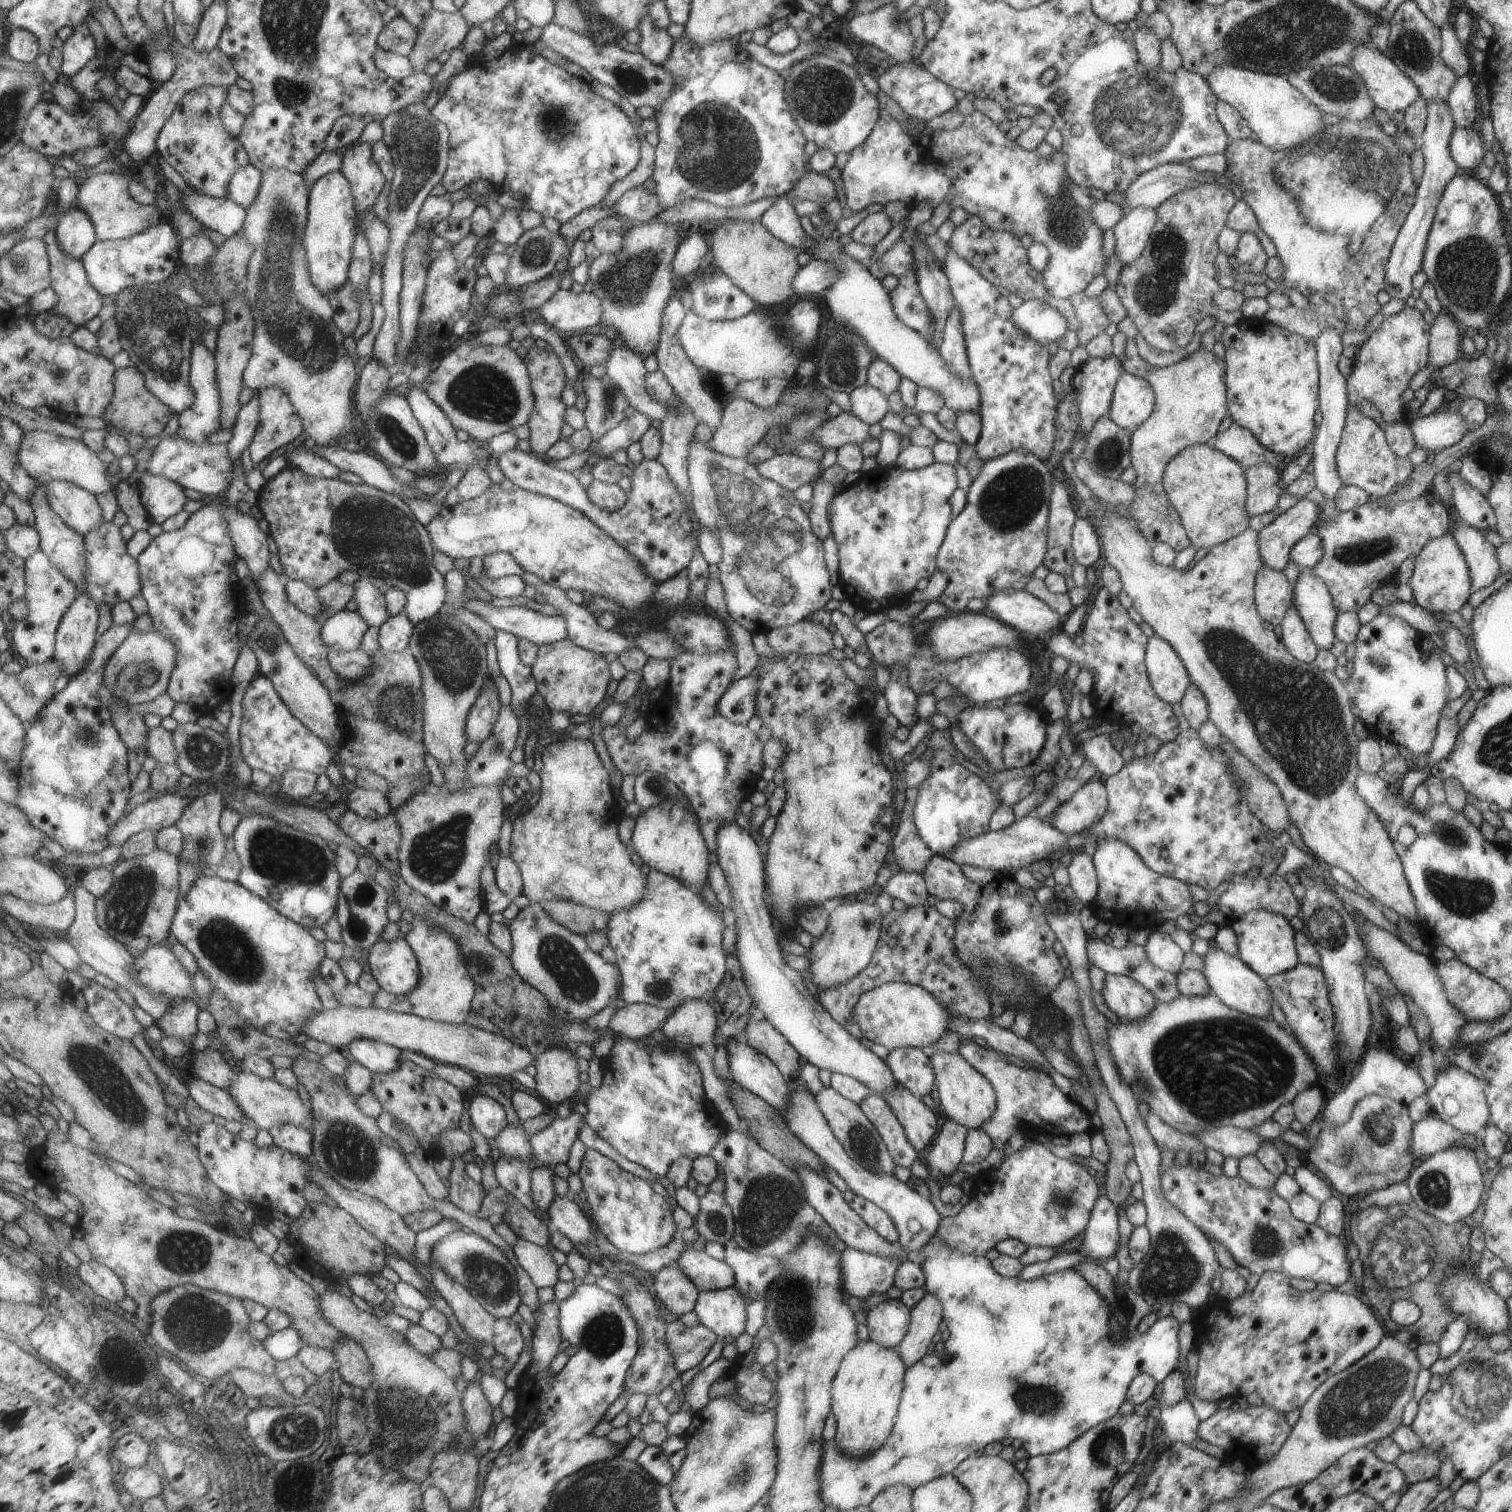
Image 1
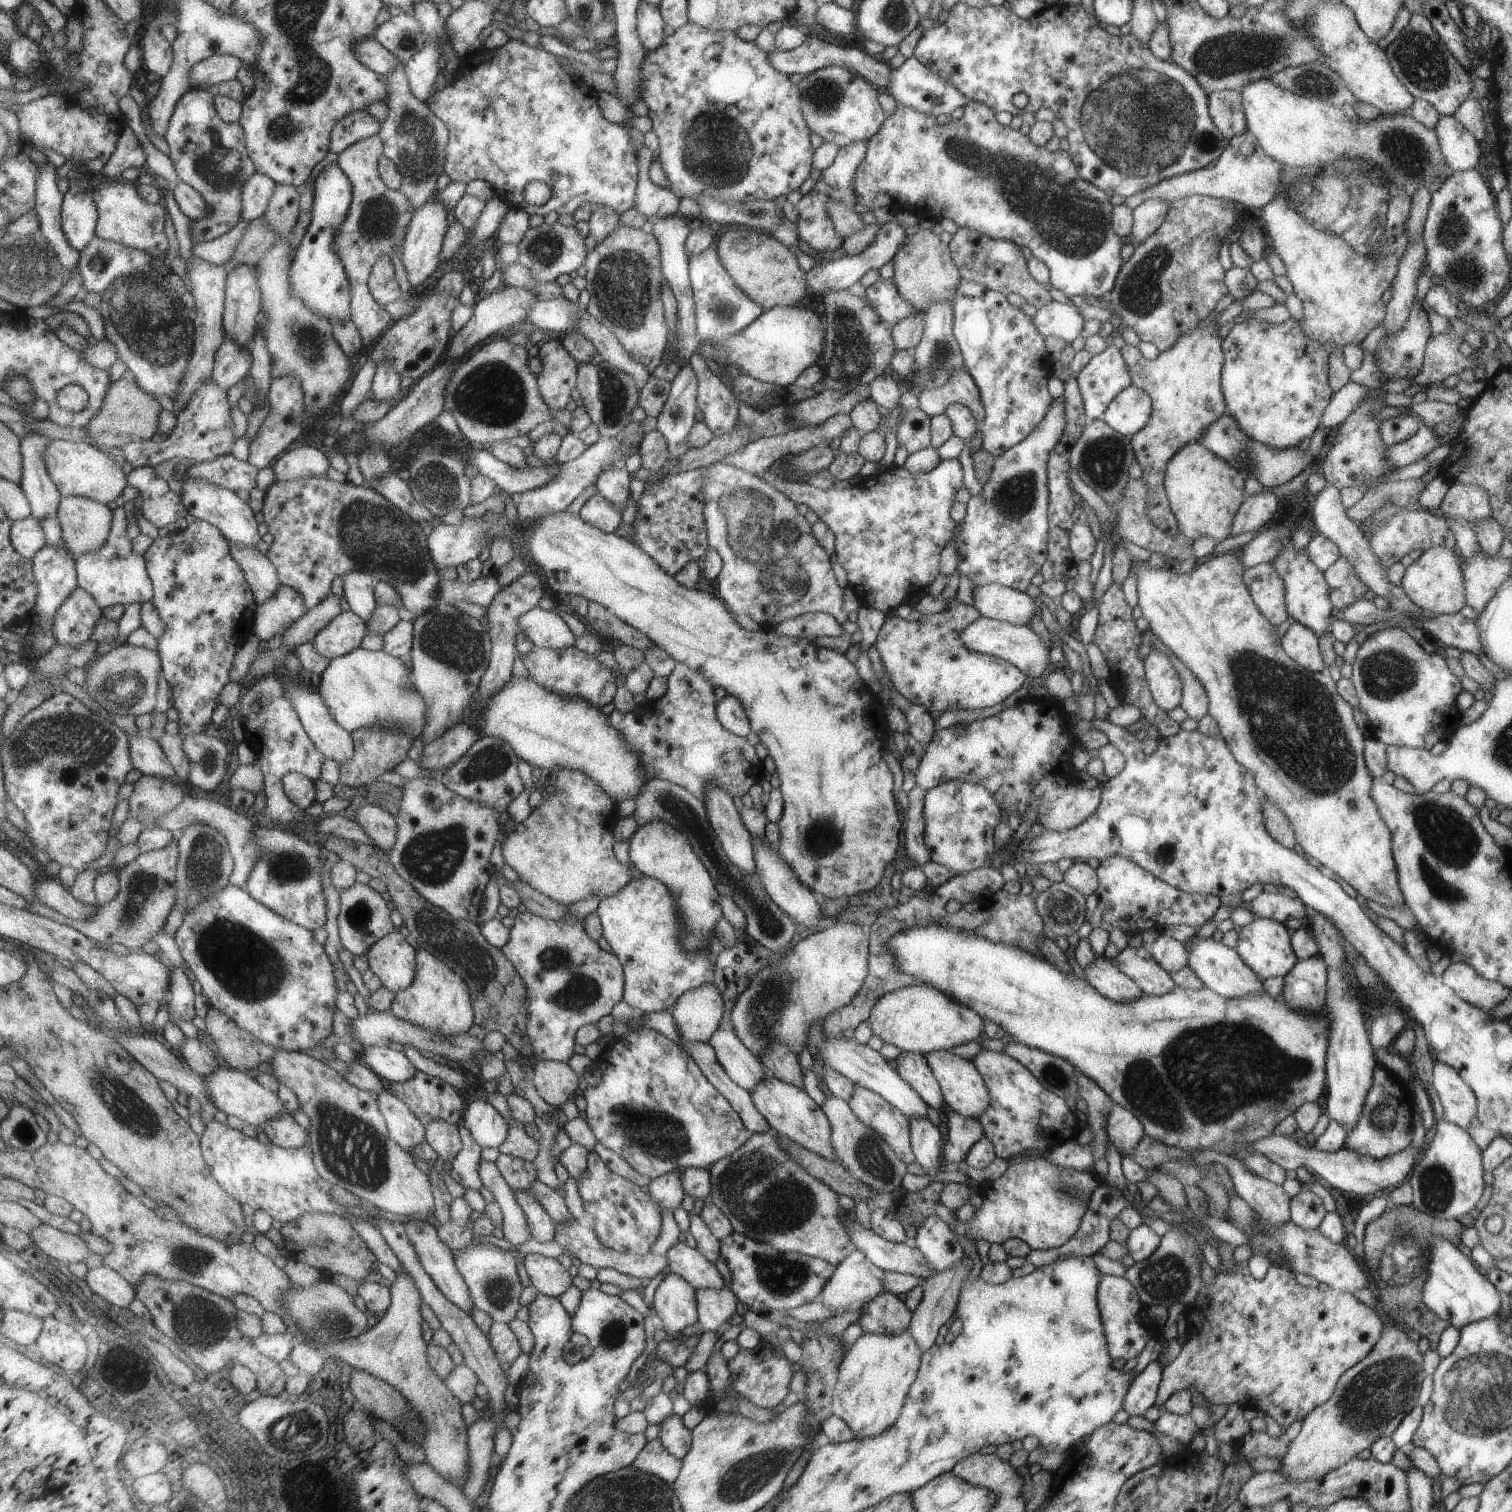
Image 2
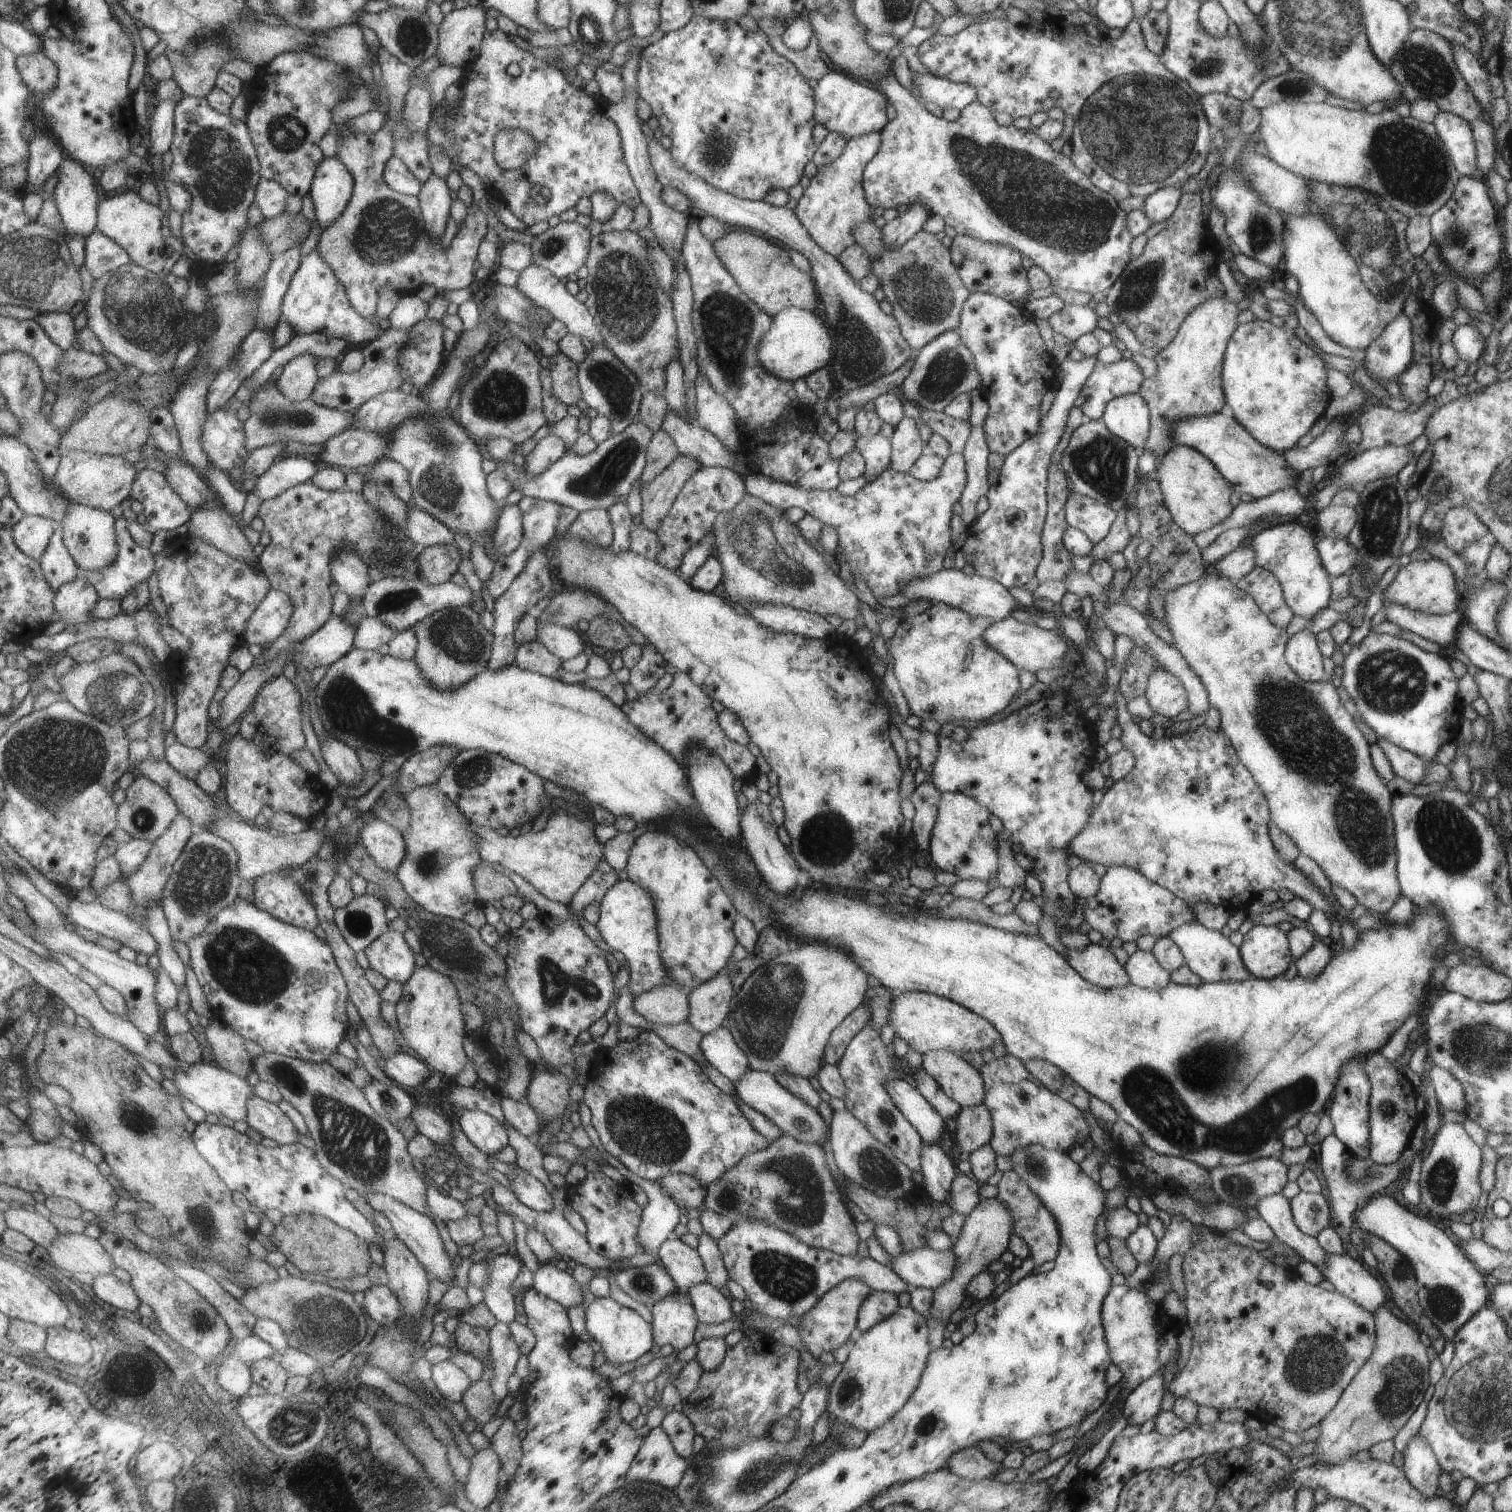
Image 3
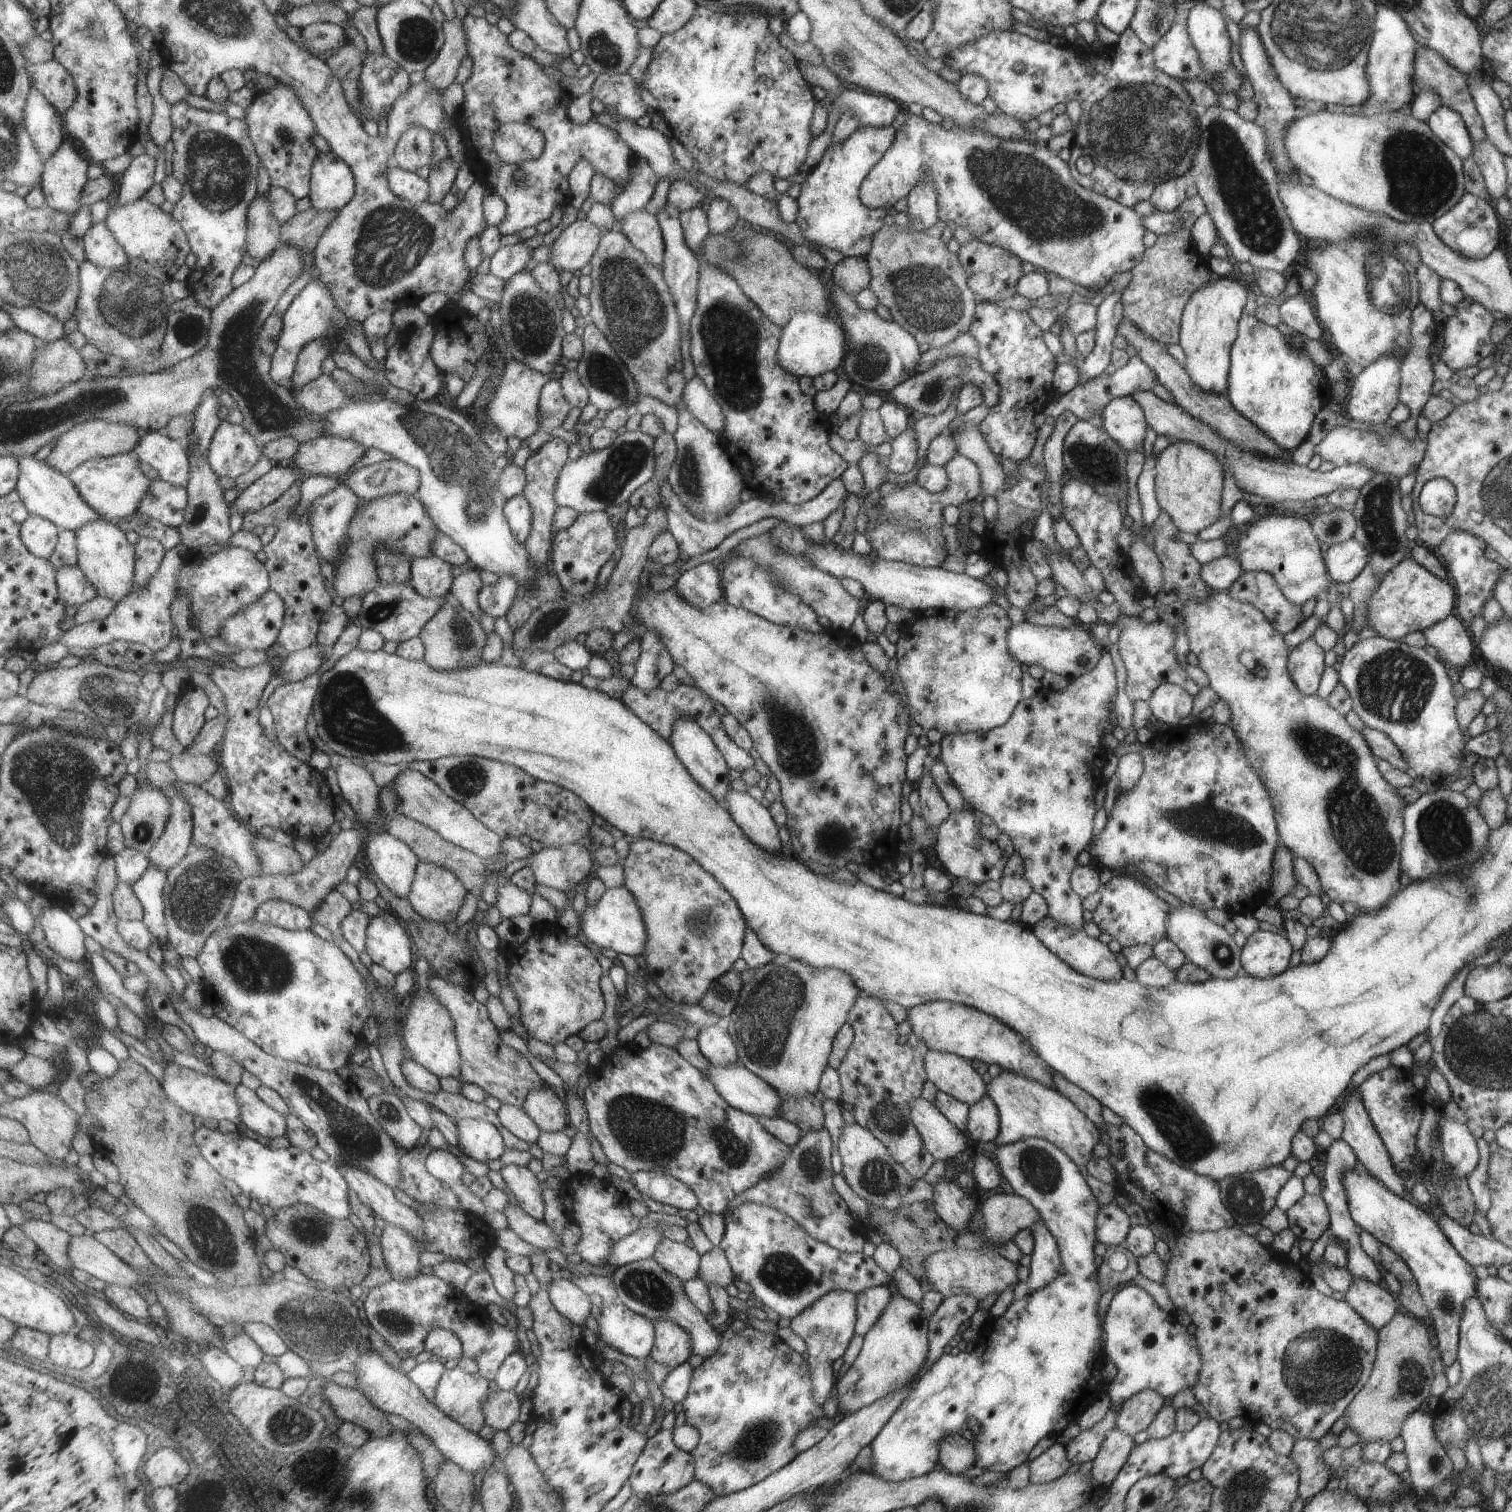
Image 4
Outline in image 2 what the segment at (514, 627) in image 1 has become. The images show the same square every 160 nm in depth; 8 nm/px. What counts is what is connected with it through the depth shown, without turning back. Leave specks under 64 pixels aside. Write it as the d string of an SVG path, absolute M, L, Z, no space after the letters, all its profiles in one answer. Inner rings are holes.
M535 606L519 618L519 626L534 647L557 650L575 645L575 637L555 610L545 611Z

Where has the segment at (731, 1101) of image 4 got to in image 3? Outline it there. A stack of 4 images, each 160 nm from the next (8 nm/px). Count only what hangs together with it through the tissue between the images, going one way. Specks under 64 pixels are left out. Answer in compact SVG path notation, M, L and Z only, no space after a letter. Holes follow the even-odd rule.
M747 1069L737 1080L733 1082L735 1098L743 1104L750 1106L765 1118L768 1118L783 1135L792 1136L802 1143L815 1143L821 1145L825 1140L825 1132L828 1127L821 1115L813 1110L813 1107L794 1097L788 1090L785 1090L771 1073Z

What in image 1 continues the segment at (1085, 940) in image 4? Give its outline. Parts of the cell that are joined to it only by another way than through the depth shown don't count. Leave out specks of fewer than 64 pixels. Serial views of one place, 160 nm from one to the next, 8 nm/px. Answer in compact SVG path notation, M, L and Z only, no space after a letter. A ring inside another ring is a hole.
M1105 973L1101 996L1119 1021L1136 1021L1155 1006L1156 998L1144 986L1125 975Z

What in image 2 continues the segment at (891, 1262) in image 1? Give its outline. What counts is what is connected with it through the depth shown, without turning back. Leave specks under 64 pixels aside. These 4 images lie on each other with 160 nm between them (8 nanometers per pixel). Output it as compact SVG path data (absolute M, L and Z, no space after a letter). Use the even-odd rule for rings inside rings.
M851 1252L845 1260L841 1260L834 1267L831 1277L821 1290L818 1301L827 1308L837 1311L836 1315L859 1311L871 1298L883 1292L883 1284L881 1284L883 1274L884 1271L874 1266L861 1252Z

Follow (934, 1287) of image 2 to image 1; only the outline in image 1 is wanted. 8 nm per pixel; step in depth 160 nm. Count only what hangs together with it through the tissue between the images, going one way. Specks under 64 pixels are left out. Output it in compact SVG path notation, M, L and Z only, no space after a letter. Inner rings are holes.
M925 1291L921 1300L910 1308L908 1329L895 1346L906 1368L925 1355L933 1334L942 1328L942 1324L941 1301L933 1293Z

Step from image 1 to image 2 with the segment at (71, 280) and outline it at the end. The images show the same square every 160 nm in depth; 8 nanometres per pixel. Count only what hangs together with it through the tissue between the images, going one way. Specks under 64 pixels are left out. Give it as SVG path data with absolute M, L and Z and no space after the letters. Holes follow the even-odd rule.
M50 163L40 165L37 182L35 210L40 219L40 229L57 252L61 266L71 274L80 268L81 251L71 246L62 227L62 207L65 196L57 186L57 172Z

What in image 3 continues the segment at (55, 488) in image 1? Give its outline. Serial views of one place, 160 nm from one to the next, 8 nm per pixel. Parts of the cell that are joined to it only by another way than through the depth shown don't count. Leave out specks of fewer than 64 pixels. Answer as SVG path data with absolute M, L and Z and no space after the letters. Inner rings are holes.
M72 502L68 516L60 524L64 530L64 541L77 564L85 571L100 571L111 566L118 557L120 544L113 514L100 508Z

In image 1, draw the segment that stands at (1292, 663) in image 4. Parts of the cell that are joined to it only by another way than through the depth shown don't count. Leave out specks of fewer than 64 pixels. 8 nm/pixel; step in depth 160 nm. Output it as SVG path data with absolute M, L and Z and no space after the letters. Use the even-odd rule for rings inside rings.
M1293 604L1286 610L1280 627L1282 634L1280 641L1285 645L1290 656L1304 663L1313 663L1318 648L1311 640Z

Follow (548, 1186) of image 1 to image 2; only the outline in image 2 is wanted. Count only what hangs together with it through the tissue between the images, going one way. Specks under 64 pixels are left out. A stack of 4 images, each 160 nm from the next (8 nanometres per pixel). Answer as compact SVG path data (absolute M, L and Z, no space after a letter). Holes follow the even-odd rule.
M529 1190L515 1192L515 1194L517 1194L519 1204L525 1210L532 1239L540 1243L553 1241L555 1224L549 1214L545 1212L545 1208L541 1208L541 1204L537 1203Z

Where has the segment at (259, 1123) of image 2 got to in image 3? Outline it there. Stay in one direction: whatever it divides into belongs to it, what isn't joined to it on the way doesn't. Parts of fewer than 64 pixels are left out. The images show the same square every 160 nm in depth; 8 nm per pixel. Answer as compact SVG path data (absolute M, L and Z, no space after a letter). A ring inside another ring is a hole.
M185 1063L181 1070L174 1070L174 1085L180 1095L194 1103L207 1114L214 1114L218 1117L224 1116L232 1121L248 1121L248 1102L256 1095L255 1087L240 1075L234 1074L225 1068L213 1066L213 1064Z

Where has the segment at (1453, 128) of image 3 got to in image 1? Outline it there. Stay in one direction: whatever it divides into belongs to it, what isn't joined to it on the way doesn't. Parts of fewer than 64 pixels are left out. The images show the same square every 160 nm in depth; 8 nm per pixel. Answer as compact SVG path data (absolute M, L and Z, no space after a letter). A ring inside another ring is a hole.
M1455 127L1448 142L1453 162L1460 172L1471 173L1483 158L1484 144L1477 127Z

